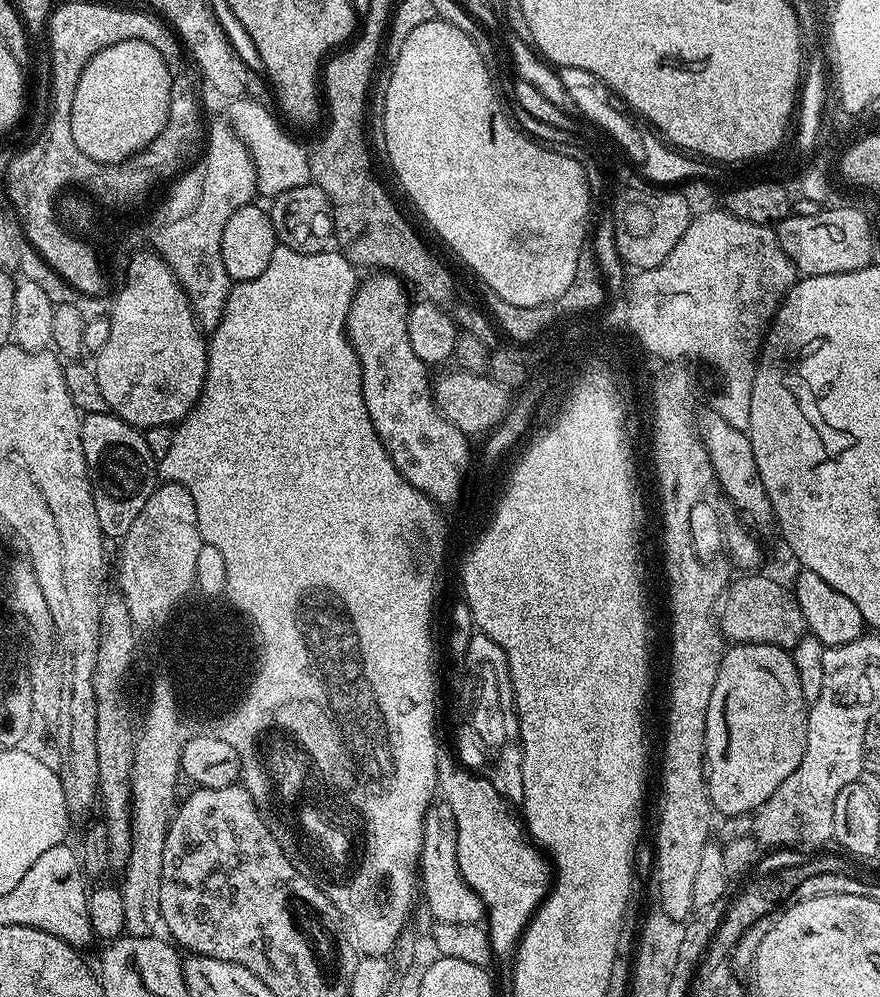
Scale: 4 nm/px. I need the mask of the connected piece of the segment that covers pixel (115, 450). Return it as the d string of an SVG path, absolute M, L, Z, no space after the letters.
M109 411L85 415L80 421L80 433L100 530L105 537L122 538L142 506L146 506L146 498L158 487L157 457L152 457L152 448L144 441L141 429L133 428Z

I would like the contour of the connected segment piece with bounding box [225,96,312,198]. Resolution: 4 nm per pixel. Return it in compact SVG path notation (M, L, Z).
M237 97L231 99L226 110L226 120L235 134L247 146L252 161L255 164L257 191L265 197L271 198L286 189L294 189L311 183L312 164L311 157L290 136L288 136L271 112L262 104L252 100L251 97Z

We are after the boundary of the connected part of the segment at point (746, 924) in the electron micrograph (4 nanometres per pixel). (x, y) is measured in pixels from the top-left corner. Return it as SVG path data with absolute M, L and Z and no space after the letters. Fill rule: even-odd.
M834 854L818 856L808 862L782 868L752 881L739 894L735 902L725 909L724 917L722 917L713 937L716 941L716 946L724 949L725 952L731 955L742 937L744 937L745 932L755 927L763 917L774 912L782 903L785 903L790 894L800 887L800 884L807 878L810 878L810 876L818 874L850 874L852 868L850 868L849 863L851 861L843 855L840 856Z

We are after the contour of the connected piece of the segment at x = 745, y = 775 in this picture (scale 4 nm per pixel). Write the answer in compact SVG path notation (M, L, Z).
M732 644L725 651L722 658L722 666L718 670L718 682L714 682L714 694L710 694L710 710L706 710L706 746L704 747L704 762L706 765L706 779L708 782L708 797L712 799L712 807L721 817L734 815L742 815L744 813L755 813L757 808L761 808L766 802L766 798L770 798L770 794L774 794L774 790L778 790L778 786L782 782L786 782L786 778L790 778L790 774L794 774L794 770L798 770L798 762L802 762L802 754L806 750L806 730L808 729L808 708L804 702L802 694L802 686L798 682L798 670L794 670L794 662L792 661L792 653L787 648L779 648L776 644Z

